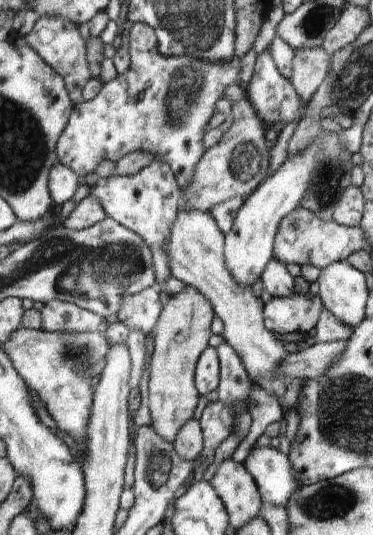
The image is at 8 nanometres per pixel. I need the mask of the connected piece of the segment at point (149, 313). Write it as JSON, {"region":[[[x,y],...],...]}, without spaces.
{"region":[[[155,284],[142,293],[127,295],[122,299],[118,319],[129,330],[139,330],[148,336],[154,331],[164,308],[164,296]]]}

